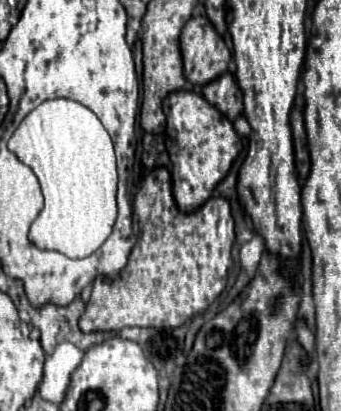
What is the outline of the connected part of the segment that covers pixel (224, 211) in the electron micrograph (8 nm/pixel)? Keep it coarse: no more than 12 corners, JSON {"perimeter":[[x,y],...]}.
{"perimeter":[[170,172],[134,198],[138,242],[94,280],[82,332],[178,328],[226,286],[228,200],[184,214]]}

